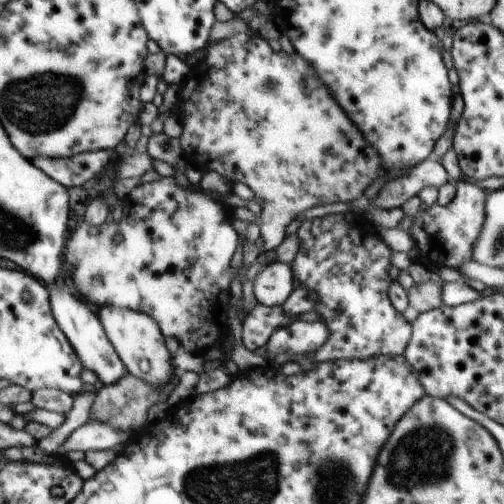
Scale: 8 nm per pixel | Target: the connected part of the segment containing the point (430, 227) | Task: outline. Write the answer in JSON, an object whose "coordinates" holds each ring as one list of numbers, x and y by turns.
{"coordinates":[[468,178,464,182,455,182,455,196,454,199,447,206,440,206,433,204,427,210,421,211,415,216,414,224,410,230,410,236,417,241,418,250,422,255,428,256,430,260,435,261,440,266,459,268,463,261,471,260,472,246,477,240,477,236,482,229,485,220,485,201,487,194,482,188,478,188,476,184,470,184]]}

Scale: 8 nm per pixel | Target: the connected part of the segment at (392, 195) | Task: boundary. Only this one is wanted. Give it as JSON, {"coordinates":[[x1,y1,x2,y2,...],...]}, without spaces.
{"coordinates":[[431,157,408,170,407,175,388,182,371,202,382,209,401,208,409,198,417,196,425,187,440,189,449,181,439,157]]}

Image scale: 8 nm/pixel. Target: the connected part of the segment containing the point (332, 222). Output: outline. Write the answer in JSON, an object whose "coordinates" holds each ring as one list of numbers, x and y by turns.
{"coordinates":[[330,214,323,218,302,221,296,234,300,239,300,250,289,266,293,276,300,281,301,285,317,295,315,309,320,317,318,321,325,323,329,338,314,353,309,353,306,356,279,353,269,364,280,369,289,362,299,363,304,357,313,363,324,363,339,359,370,359,403,355,412,335,411,324,397,313,389,300,389,289,394,282,390,279,389,274,392,267,390,259,393,251,386,246,380,234,379,236,368,234,362,238,360,228,347,222,342,214]]}

